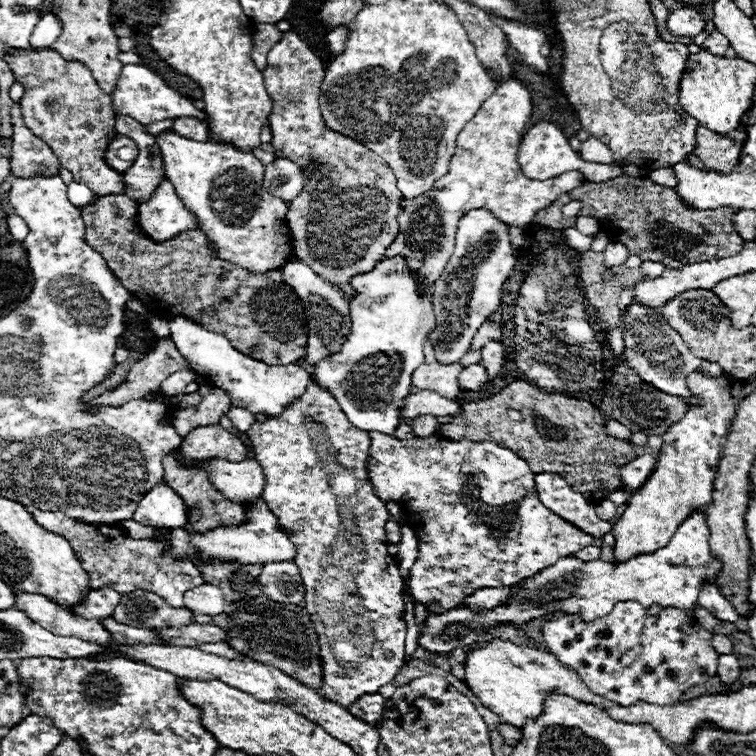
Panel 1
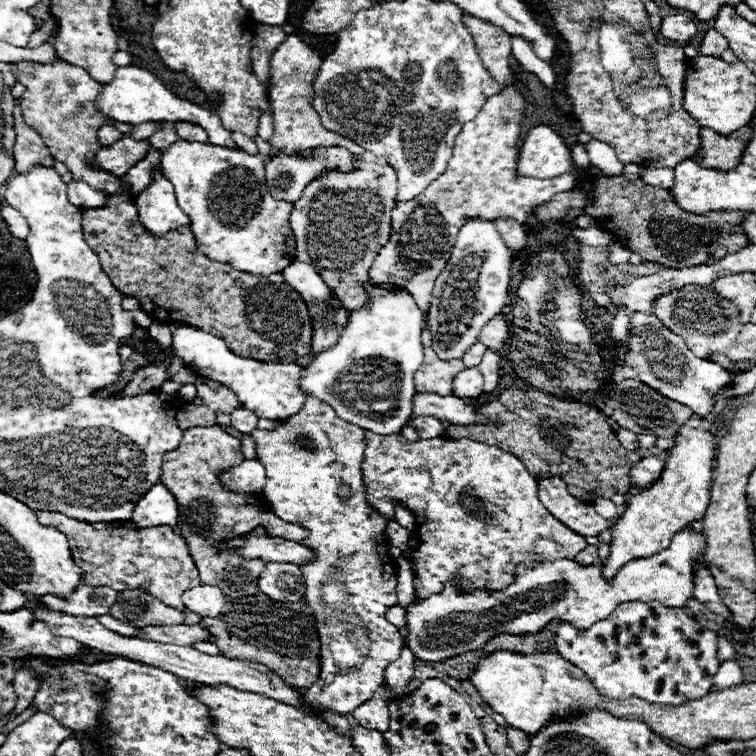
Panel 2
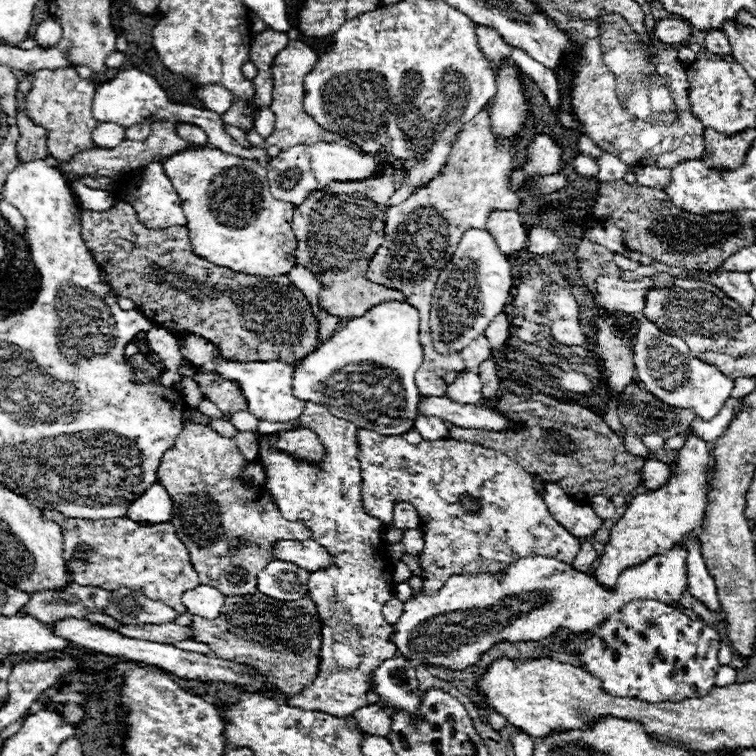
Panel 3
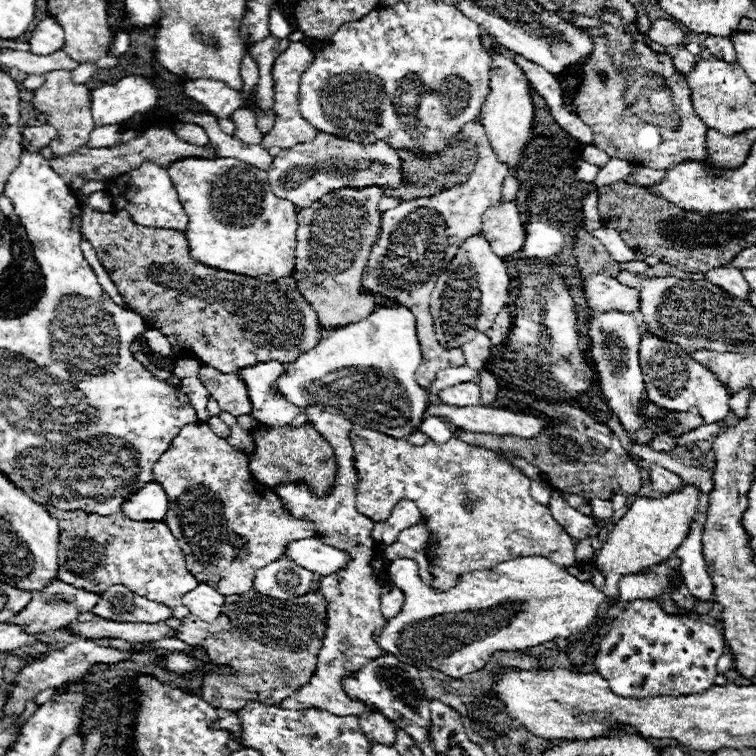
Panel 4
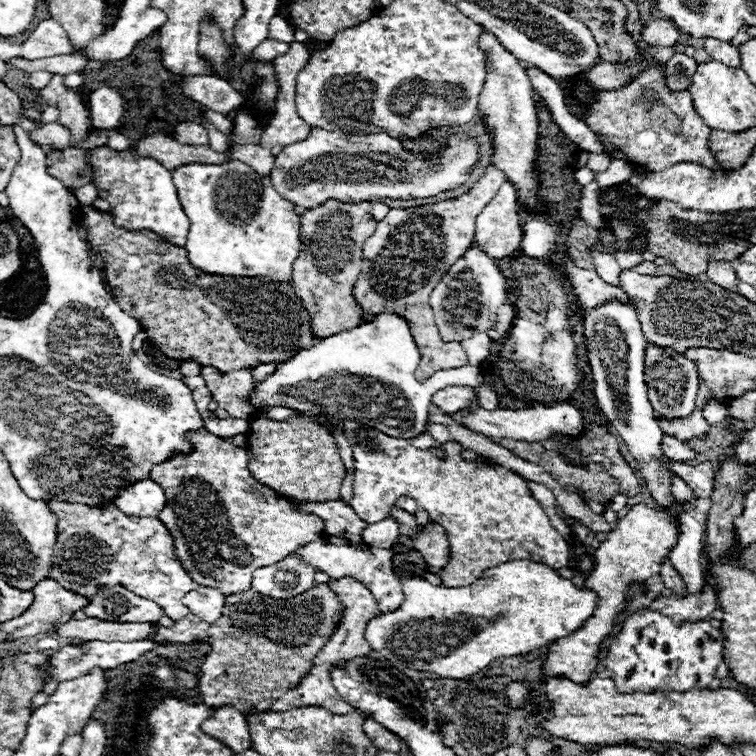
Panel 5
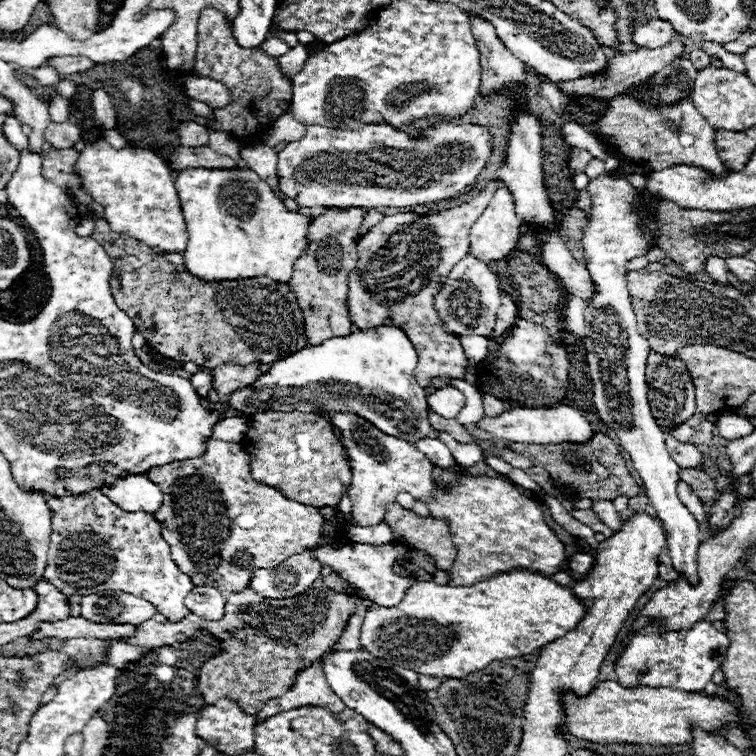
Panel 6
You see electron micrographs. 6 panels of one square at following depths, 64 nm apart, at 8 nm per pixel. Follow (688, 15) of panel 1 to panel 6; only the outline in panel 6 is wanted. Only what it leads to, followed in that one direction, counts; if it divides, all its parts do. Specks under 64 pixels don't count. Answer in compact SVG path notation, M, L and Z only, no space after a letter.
M650 20L646 26L638 26L634 30L632 42L642 48L660 48L664 44L670 44L674 36L676 36L676 30L668 22Z

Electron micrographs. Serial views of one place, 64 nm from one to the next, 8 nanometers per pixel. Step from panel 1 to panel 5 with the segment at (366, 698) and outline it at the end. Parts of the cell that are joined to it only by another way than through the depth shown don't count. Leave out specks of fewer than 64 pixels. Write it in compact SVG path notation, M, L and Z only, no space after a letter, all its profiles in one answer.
M364 716L364 734L372 740L372 744L376 744L376 748L384 748L388 752L400 752L400 738L388 732L388 728L384 728L372 716Z

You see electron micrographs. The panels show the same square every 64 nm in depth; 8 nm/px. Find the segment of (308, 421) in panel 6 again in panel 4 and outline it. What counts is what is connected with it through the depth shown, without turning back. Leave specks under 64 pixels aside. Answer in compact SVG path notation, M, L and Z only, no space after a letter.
M304 424L300 428L290 428L290 426L274 426L272 430L252 430L254 436L254 456L250 458L250 472L254 476L256 482L264 484L264 486L276 486L280 482L292 480L306 480L316 496L322 496L334 482L334 452L330 448L330 444L316 432L316 428L312 424Z

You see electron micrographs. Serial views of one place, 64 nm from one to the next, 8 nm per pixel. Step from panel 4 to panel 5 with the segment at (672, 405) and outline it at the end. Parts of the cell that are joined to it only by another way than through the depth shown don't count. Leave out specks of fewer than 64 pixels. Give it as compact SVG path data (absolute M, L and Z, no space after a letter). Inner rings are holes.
M646 344L644 358L646 358L644 378L648 382L648 398L650 398L654 412L668 416L668 418L688 416L696 406L696 396L700 388L700 376L698 376L696 364L688 360L684 354L678 354L672 348L660 348L656 344ZM710 399L702 410L702 415L710 425L713 425L728 418L728 407L720 400Z

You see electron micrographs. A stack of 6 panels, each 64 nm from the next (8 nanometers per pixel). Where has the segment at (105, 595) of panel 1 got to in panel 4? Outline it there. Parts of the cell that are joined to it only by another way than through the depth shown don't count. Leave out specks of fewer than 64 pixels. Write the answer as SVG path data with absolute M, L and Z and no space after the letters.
M56 580L56 582L52 582L50 586L46 586L42 590L34 590L30 604L10 622L26 624L30 632L52 632L52 630L62 628L64 624L76 622L78 616L82 612L90 612L96 606L98 600L100 600L98 592L86 592L82 588L74 588L70 584L64 584L64 582Z

